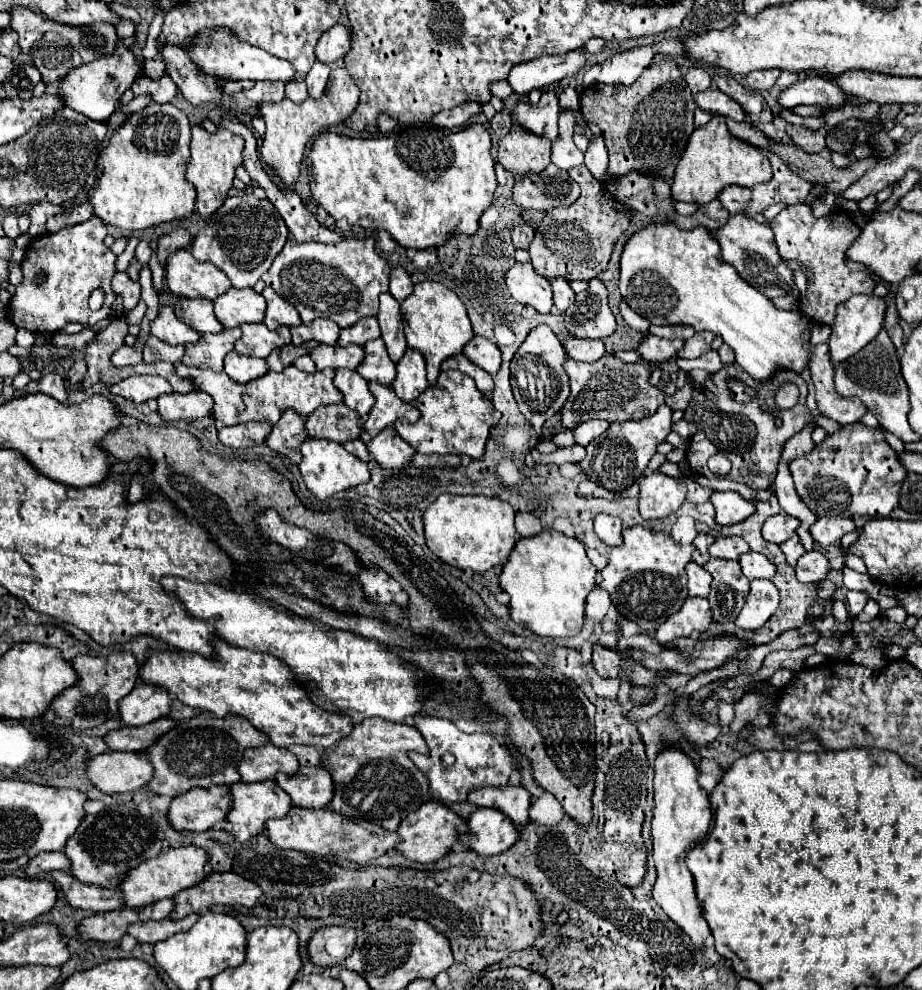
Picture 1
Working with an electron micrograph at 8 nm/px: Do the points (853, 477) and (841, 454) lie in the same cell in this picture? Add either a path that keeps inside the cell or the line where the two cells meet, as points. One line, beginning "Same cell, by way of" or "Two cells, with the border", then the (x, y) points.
Same cell, by way of (850, 476), (846, 461)

